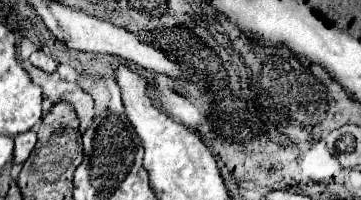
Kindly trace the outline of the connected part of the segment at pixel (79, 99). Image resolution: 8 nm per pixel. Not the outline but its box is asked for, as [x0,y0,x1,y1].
[22,62,94,134]

